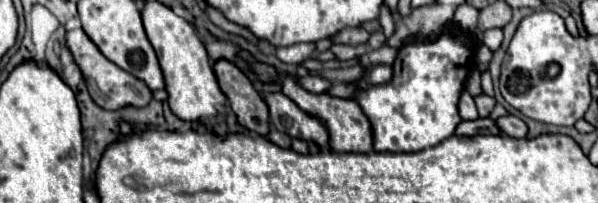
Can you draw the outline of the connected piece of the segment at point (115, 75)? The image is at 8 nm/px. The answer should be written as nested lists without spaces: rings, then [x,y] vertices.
[[[70,28],[70,30],[66,30],[66,48],[74,56],[74,62],[78,64],[78,68],[82,72],[86,88],[88,88],[92,100],[100,108],[104,108],[104,110],[120,110],[120,108],[126,108],[126,106],[140,108],[140,106],[146,106],[152,100],[150,88],[142,80],[136,80],[132,74],[124,72],[120,66],[116,66],[108,58],[104,58],[102,52],[84,34],[82,28]]]

